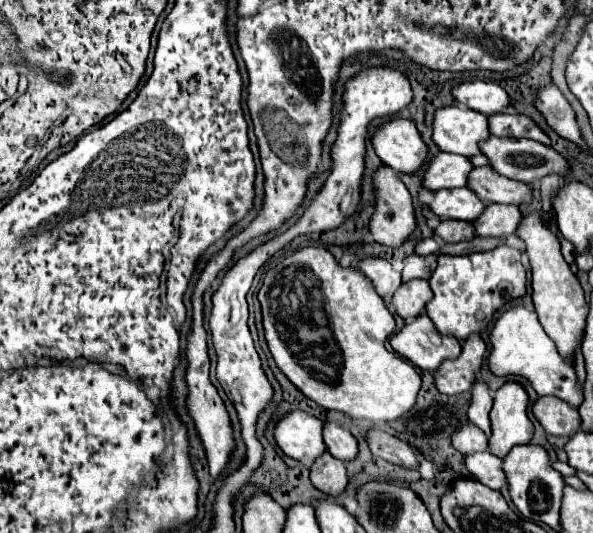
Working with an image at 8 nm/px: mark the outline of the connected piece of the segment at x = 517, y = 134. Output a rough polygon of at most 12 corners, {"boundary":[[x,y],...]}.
{"boundary":[[492,114],[494,136],[532,138],[550,144],[548,134],[524,114]]}

